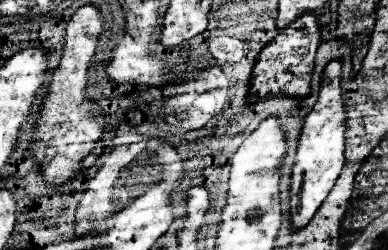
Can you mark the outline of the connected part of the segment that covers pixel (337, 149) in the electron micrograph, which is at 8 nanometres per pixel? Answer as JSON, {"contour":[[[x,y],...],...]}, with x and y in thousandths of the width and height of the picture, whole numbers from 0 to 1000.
{"contour":[[[856,240],[825,328],[825,376],[804,432],[804,448],[784,472],[778,528],[768,544],[768,600],[753,664],[753,712],[747,712],[747,888],[753,928],[778,920],[825,816],[851,776],[861,728],[871,720],[881,672],[887,672],[887,400],[876,376],[876,248]]]}

